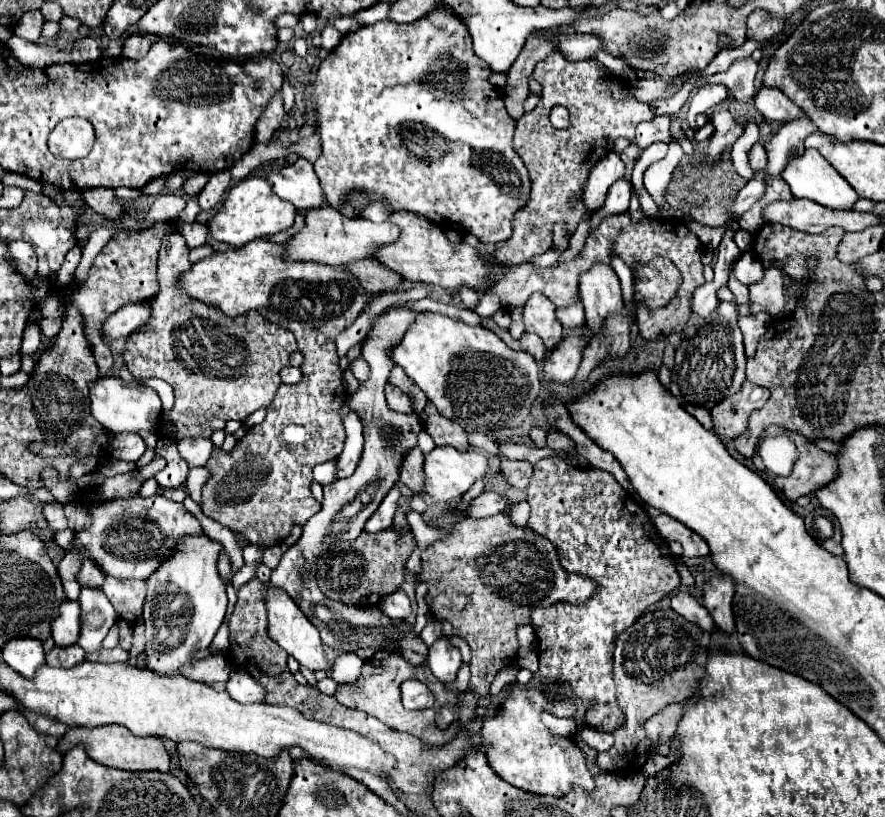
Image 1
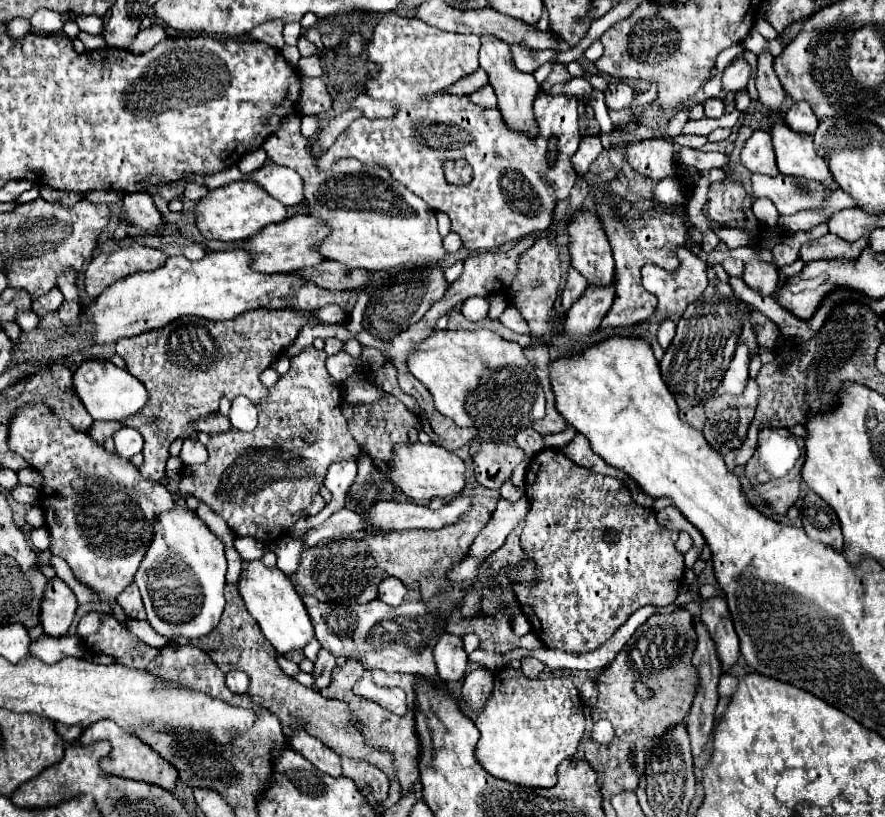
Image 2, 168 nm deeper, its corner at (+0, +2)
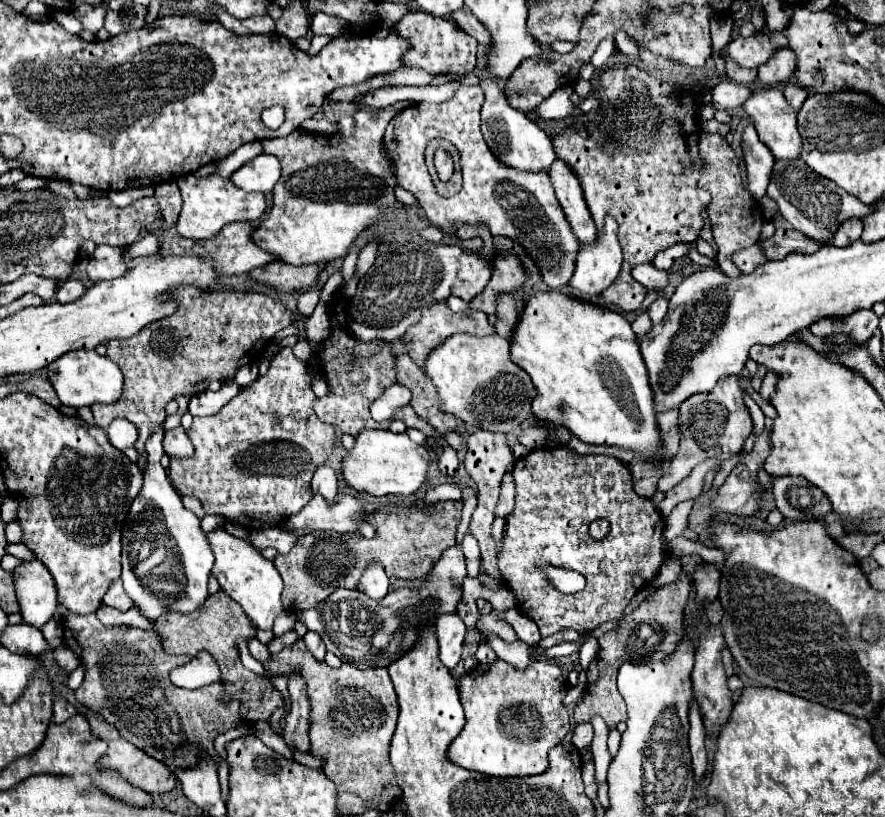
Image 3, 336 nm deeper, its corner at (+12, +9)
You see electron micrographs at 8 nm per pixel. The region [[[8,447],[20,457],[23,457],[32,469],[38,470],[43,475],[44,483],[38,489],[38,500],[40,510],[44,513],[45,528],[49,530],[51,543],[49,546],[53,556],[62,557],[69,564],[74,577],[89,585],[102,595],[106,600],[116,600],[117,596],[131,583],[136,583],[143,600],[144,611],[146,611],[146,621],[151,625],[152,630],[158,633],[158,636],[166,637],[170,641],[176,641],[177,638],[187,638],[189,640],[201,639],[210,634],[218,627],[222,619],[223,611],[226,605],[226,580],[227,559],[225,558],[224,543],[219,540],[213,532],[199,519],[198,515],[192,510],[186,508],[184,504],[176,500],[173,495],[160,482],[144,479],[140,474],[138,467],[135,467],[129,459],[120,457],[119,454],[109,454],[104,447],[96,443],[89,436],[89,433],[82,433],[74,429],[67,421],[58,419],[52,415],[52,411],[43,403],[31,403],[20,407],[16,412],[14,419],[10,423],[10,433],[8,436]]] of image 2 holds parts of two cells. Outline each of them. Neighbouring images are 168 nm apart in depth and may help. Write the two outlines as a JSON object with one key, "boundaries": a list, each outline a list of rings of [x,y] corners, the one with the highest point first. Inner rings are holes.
{"boundaries":[[[[44,402],[19,408],[10,423],[8,447],[43,475],[38,500],[44,513],[44,526],[51,537],[50,552],[65,559],[81,583],[95,589],[106,600],[116,600],[126,587],[134,583],[139,564],[152,543],[160,513],[173,511],[180,501],[162,483],[144,479],[129,459],[107,453],[89,433],[82,433],[67,421],[53,416]]],[[[184,504],[176,506],[173,511],[160,513],[154,530],[152,543],[134,578],[143,600],[146,621],[158,636],[166,637],[170,641],[176,641],[177,638],[187,638],[191,641],[201,639],[218,627],[225,610],[225,573],[228,567],[224,543]]]]}

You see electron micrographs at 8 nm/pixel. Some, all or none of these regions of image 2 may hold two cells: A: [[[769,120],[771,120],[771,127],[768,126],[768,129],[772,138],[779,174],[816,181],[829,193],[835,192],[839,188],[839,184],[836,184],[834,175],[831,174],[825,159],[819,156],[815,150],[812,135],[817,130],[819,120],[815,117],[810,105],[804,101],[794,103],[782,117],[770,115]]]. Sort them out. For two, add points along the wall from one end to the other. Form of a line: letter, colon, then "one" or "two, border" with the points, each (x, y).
A: two, border (782, 116), (785, 124), (794, 132), (811, 135)

